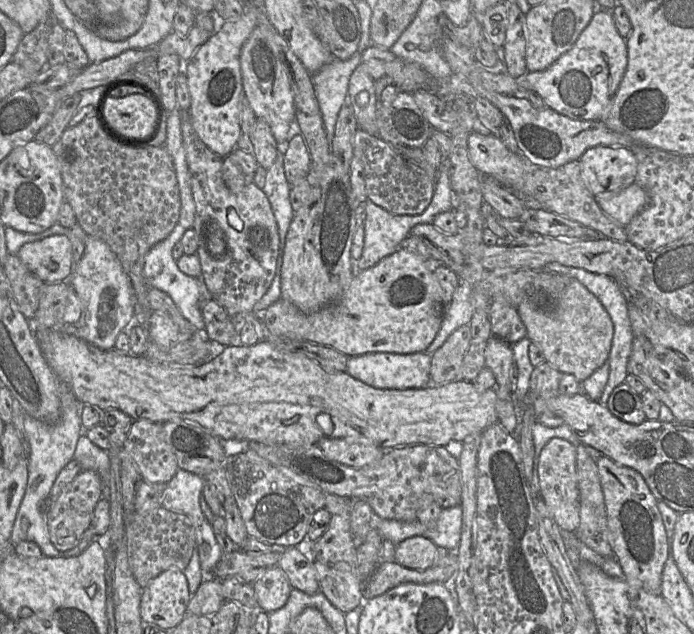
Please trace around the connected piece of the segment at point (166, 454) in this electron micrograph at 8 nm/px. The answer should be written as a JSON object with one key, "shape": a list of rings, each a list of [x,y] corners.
{"shape":[[[134,420],[123,450],[137,464],[141,478],[151,484],[168,483],[179,469],[162,423]]]}

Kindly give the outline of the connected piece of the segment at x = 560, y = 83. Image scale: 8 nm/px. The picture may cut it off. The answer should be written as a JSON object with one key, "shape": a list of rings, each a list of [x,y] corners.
{"shape":[[[597,9],[597,11],[593,14],[589,24],[584,28],[584,30],[579,35],[578,39],[576,40],[573,47],[564,53],[561,57],[559,57],[551,66],[543,71],[527,71],[523,76],[515,79],[517,81],[518,87],[520,90],[525,91],[534,91],[537,93],[545,102],[546,107],[553,109],[554,111],[567,116],[571,119],[576,120],[598,120],[600,119],[604,113],[610,107],[612,100],[616,94],[616,91],[619,87],[619,84],[624,76],[628,64],[628,52],[627,52],[627,45],[626,40],[620,36],[618,30],[615,26],[613,15],[611,11]]]}

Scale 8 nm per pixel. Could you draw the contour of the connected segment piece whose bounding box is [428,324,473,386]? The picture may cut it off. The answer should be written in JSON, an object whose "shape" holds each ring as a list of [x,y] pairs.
{"shape":[[[469,324],[462,325],[431,354],[430,385],[428,386],[440,386],[459,378],[462,361],[472,339]]]}

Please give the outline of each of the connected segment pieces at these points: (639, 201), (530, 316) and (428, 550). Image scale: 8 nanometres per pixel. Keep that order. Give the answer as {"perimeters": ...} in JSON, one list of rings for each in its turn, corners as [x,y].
{"perimeters":[[[[636,182],[616,192],[603,192],[595,196],[601,210],[617,223],[626,227],[647,204],[646,191]]],[[[568,278],[567,284],[555,301],[551,310],[542,308],[533,298],[523,301],[517,312],[527,330],[527,337],[541,350],[545,361],[561,373],[573,375],[579,382],[590,377],[609,358],[614,326],[612,320],[600,301],[579,281]]],[[[417,535],[395,546],[394,561],[409,569],[425,570],[433,567],[442,554],[443,551],[432,540]]]]}

